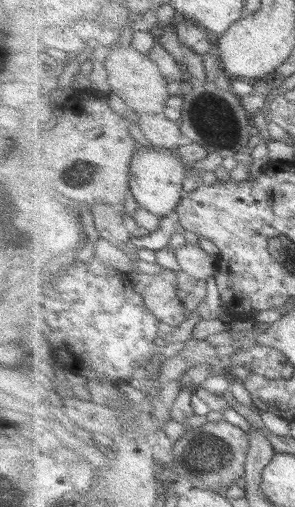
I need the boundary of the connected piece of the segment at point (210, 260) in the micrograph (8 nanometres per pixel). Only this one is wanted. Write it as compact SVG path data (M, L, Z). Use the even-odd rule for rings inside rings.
M186 243L177 251L181 270L198 281L208 281L219 272L218 256L208 255L200 246Z

